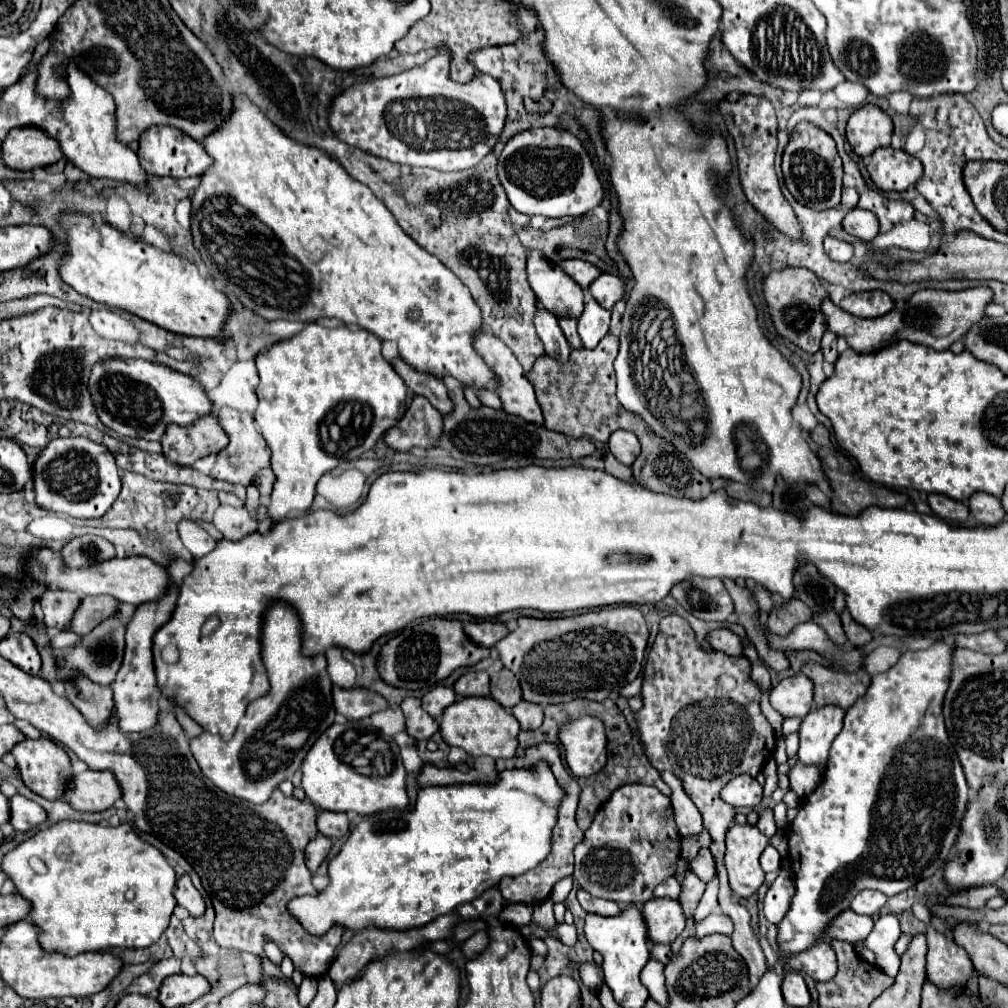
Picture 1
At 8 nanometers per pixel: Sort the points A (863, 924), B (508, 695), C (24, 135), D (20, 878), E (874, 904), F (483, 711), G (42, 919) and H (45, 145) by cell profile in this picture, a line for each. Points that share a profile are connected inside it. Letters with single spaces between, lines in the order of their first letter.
A
B
C H
D G
E
F

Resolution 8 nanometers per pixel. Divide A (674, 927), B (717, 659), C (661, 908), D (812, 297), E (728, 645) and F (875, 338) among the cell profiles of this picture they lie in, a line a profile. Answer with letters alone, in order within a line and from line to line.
A C
B
D
E
F

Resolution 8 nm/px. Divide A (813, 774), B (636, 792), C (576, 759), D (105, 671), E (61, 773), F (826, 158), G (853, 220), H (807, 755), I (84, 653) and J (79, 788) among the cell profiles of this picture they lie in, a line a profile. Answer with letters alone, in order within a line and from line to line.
A
B
C
D I
E
F
G
H
J

